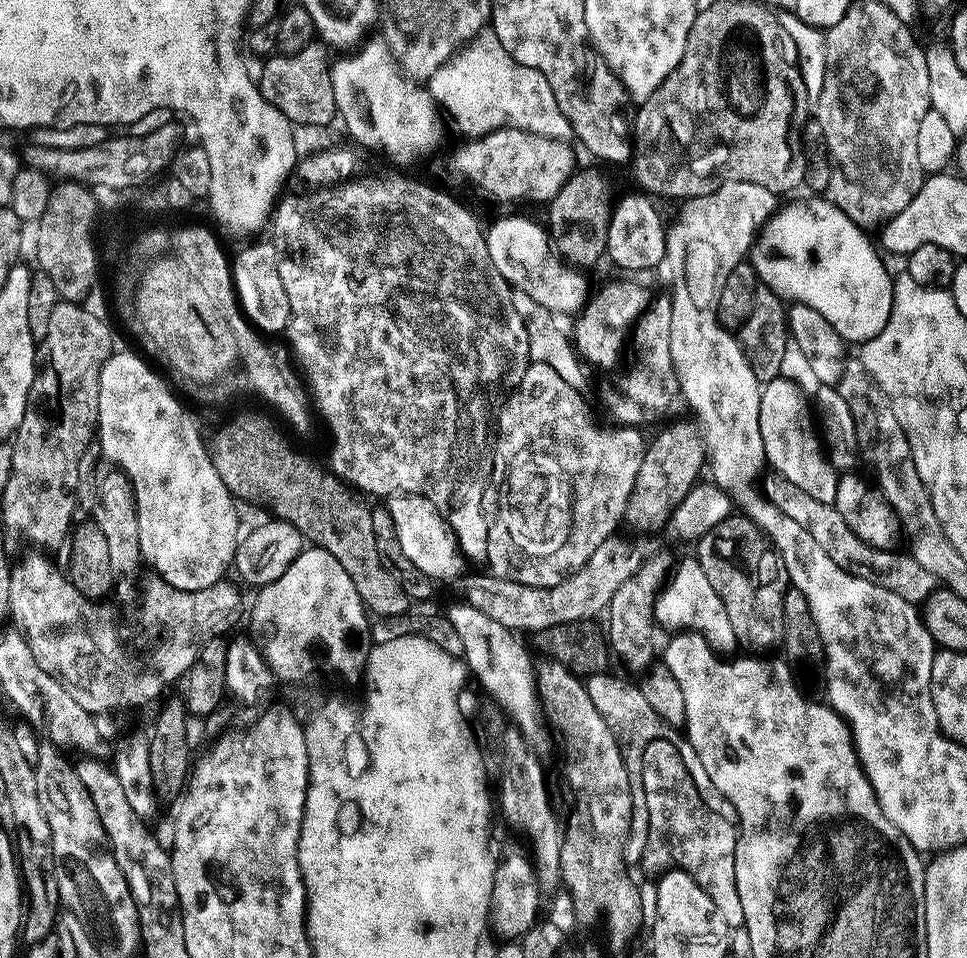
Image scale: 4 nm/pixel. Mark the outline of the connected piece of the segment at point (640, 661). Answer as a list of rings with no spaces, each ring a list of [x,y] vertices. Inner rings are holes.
[[[649,555],[647,559],[645,559],[644,563],[641,564],[639,570],[635,572],[629,578],[628,581],[626,581],[625,584],[622,586],[618,586],[618,592],[614,594],[613,600],[610,602],[607,611],[606,611],[606,617],[608,617],[608,628],[606,627],[606,639],[610,645],[611,651],[614,653],[615,659],[616,656],[618,659],[621,660],[622,663],[625,664],[628,668],[633,668],[634,671],[640,672],[643,670],[643,668],[646,668],[645,670],[651,669],[653,667],[652,664],[652,620],[654,624],[654,617],[657,615],[656,611],[656,597],[660,594],[660,589],[664,587],[666,581],[669,579],[670,573],[674,567],[674,560],[671,560],[668,556],[652,556]]]

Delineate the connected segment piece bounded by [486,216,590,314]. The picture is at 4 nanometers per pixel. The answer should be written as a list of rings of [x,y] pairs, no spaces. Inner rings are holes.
[[[524,216],[502,217],[486,232],[490,258],[498,274],[502,274],[502,278],[508,281],[513,289],[524,291],[534,302],[548,308],[553,314],[579,313],[589,301],[588,280],[580,273],[583,271],[579,267],[569,266],[561,259],[555,247],[550,246],[549,233],[541,225],[540,228]]]

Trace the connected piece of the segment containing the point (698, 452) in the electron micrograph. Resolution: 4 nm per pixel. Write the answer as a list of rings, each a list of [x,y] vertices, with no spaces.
[[[691,419],[688,420],[676,420],[666,425],[653,440],[651,437],[636,485],[627,502],[627,523],[640,524],[644,528],[651,526],[654,530],[662,525],[665,527],[671,519],[672,509],[686,498],[688,491],[701,479],[700,471],[706,468],[704,434]]]

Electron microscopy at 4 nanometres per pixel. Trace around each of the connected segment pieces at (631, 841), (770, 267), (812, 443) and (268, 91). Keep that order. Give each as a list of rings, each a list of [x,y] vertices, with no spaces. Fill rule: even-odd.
[[[600,673],[587,679],[585,688],[588,697],[594,702],[595,708],[603,716],[603,720],[615,734],[620,746],[620,753],[626,762],[626,770],[629,775],[631,796],[630,830],[623,846],[623,858],[625,865],[637,865],[646,848],[646,837],[649,833],[648,811],[646,810],[645,786],[642,785],[641,758],[645,754],[645,748],[653,740],[659,739],[664,731],[664,725],[654,713],[650,702],[646,701],[643,689],[626,682],[620,678],[612,677],[612,674]]]
[[[812,199],[816,200],[800,200],[797,204],[786,205],[785,208],[777,207],[763,221],[750,249],[752,271],[755,272],[757,281],[769,288],[775,296],[785,302],[805,304],[818,310],[818,314],[822,314],[822,318],[826,318],[826,322],[830,322],[830,326],[838,330],[845,342],[849,345],[863,345],[865,340],[878,335],[890,318],[893,273],[888,273],[883,260],[885,257],[878,251],[875,243],[872,245],[868,241],[869,233],[865,229],[855,224],[846,214],[842,214],[842,210],[838,210],[838,206],[831,200]]]
[[[784,379],[771,380],[760,390],[758,426],[762,430],[765,461],[776,467],[773,468],[775,475],[786,478],[786,482],[798,486],[798,490],[806,490],[810,498],[818,498],[818,502],[834,504],[840,476],[829,462],[822,447],[809,401],[808,404],[804,401],[804,396],[794,381]]]
[[[313,42],[306,50],[298,50],[298,54],[281,56],[273,54],[263,61],[264,68],[258,79],[260,92],[266,102],[273,104],[292,122],[299,124],[328,124],[337,119],[338,113],[334,102],[334,86],[330,82],[332,66],[329,49],[323,43]]]

